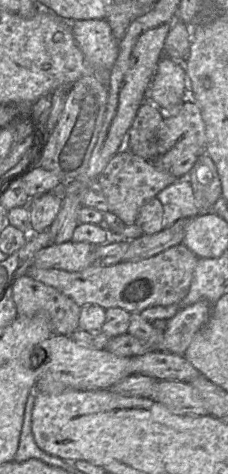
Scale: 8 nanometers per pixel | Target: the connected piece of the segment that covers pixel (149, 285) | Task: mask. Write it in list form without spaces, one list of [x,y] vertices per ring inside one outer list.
[[[179,244],[140,261],[122,261],[110,266],[94,264],[77,272],[40,269],[32,265],[26,275],[56,288],[80,307],[97,304],[104,309],[119,307],[130,313],[140,313],[149,307],[180,303],[189,292],[197,262],[198,256],[184,244]]]

